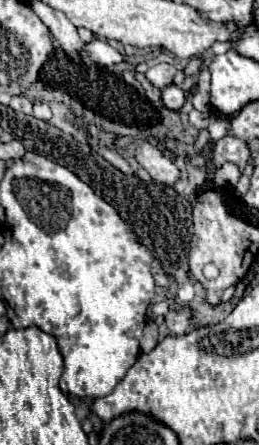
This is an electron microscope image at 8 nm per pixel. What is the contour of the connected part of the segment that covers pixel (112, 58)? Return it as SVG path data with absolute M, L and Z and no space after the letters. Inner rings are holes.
M100 38L86 42L82 48L82 56L84 56L84 60L90 60L100 66L114 66L114 64L124 62L122 54L116 48L112 48L106 40L100 40Z

